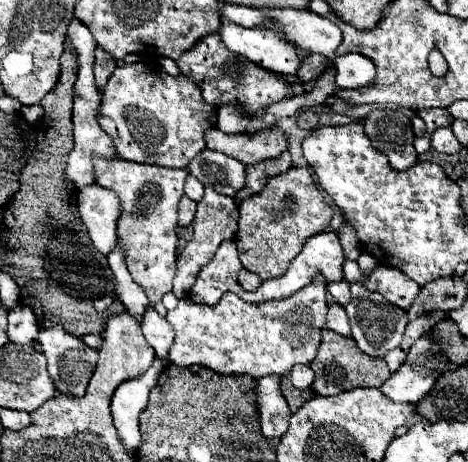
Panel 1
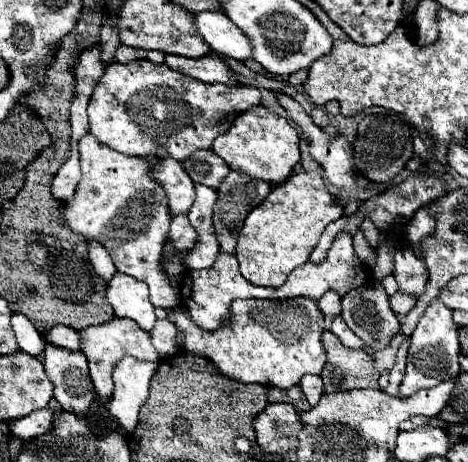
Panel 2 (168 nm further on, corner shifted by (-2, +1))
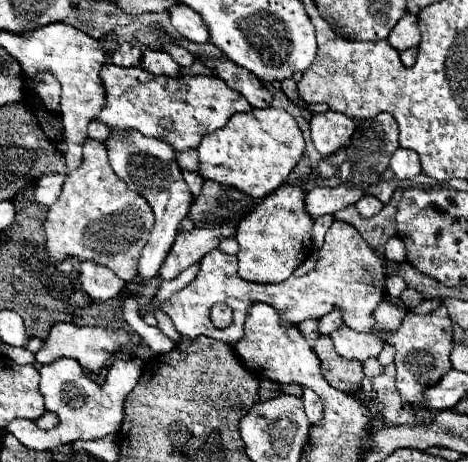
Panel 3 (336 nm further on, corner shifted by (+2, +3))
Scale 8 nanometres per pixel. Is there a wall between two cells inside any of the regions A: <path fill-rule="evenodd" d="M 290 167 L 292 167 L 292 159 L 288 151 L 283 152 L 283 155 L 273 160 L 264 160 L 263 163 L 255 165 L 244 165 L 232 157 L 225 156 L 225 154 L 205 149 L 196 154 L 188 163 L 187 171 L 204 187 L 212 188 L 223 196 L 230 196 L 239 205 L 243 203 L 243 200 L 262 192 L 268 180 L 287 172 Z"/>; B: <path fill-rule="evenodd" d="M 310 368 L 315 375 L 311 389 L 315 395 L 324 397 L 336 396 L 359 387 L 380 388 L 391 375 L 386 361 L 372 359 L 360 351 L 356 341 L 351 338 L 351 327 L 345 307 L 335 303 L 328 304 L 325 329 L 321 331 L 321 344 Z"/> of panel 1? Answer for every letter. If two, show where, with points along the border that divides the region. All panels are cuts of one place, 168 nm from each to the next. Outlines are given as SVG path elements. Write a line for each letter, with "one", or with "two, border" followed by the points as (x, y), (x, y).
A: two, border (245, 165), (243, 184), (235, 193), (233, 199)
B: two, border (325, 329), (331, 329), (339, 335), (350, 337)

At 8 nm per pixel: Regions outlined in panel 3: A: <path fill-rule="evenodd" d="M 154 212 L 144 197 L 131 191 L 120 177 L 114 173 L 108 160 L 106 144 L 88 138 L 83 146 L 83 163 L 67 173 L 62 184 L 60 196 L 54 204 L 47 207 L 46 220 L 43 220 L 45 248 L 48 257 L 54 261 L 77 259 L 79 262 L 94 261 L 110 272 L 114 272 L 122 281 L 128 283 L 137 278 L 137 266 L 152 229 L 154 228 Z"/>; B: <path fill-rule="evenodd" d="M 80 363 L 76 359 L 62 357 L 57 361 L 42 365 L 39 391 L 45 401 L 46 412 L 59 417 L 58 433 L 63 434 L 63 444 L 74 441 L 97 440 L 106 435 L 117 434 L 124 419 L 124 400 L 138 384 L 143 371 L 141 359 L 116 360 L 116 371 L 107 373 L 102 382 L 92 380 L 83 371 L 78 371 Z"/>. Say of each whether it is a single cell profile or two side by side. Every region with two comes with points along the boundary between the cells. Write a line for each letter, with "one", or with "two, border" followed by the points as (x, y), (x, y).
A: one
B: one

